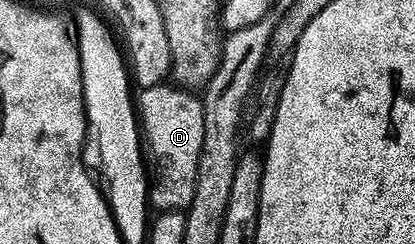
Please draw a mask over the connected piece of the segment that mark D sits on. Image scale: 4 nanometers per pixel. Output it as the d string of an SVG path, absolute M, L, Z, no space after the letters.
M168 82L139 89L135 97L134 107L146 141L146 152L152 155L148 199L157 213L184 212L192 205L198 178L198 158L202 154L200 101L199 95Z

